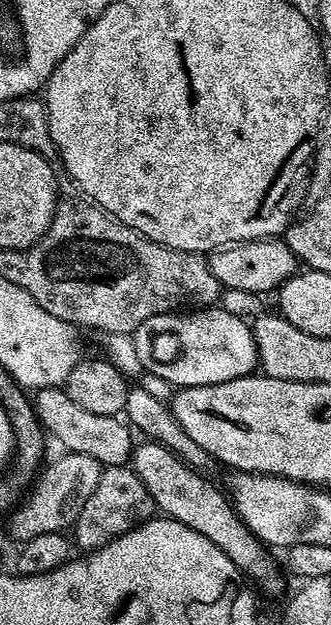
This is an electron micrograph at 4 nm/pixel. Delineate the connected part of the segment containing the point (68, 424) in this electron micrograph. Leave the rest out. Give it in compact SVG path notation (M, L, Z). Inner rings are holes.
M62 386L37 389L33 402L43 429L53 439L55 436L65 451L88 454L88 458L96 458L96 462L107 468L121 468L131 463L131 429L125 423L122 425L118 416L91 414L89 410L83 410L81 406L76 406L76 402L72 402L72 398L68 398L65 387Z

